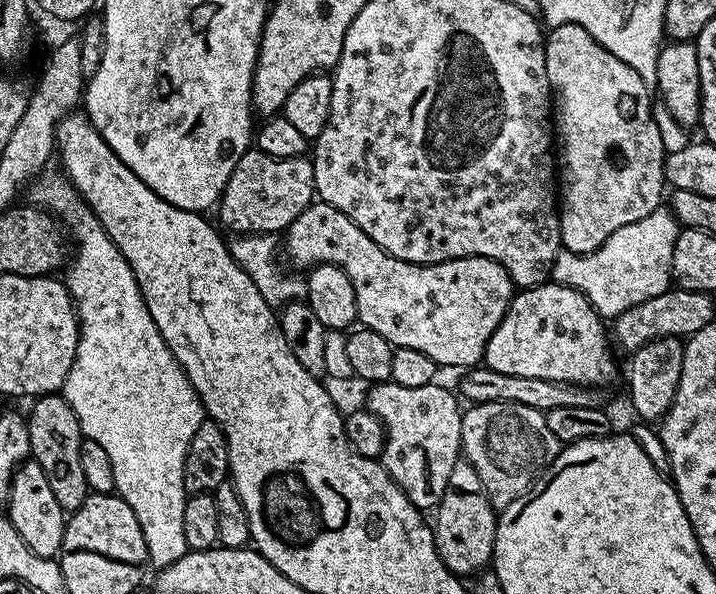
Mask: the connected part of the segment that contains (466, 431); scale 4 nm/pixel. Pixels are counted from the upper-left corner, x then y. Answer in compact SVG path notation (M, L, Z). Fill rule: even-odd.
M518 402L472 404L463 409L460 421L463 459L469 460L474 470L478 470L488 500L497 510L510 506L514 498L524 495L537 483L538 477L554 462L562 447L550 426L546 426L544 413Z

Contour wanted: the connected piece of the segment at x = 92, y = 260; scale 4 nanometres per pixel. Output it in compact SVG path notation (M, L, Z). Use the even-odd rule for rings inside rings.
M57 174L49 188L35 188L31 189L31 203L51 212L74 241L74 255L66 268L66 283L76 304L80 337L74 366L70 366L70 374L66 374L62 395L77 415L83 435L98 442L98 446L110 454L110 466L114 466L115 495L122 497L130 510L134 510L138 526L142 526L142 538L146 538L149 565L159 570L178 562L178 558L190 551L186 533L182 530L182 510L186 499L183 463L186 462L191 439L206 420L204 406L184 368L174 358L170 346L166 346L158 326L154 326L154 318L150 318L150 310L142 298L136 276L126 258L122 258L122 250L114 246L110 234L106 234L98 218L88 209L88 203L76 193L74 185L63 174Z

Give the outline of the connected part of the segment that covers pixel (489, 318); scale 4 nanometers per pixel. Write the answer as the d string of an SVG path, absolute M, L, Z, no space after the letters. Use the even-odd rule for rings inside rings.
M323 202L308 205L298 218L286 229L288 244L292 248L304 248L304 260L308 266L333 264L350 278L358 302L357 321L363 327L382 334L397 348L422 350L434 358L437 366L467 370L479 365L484 351L514 295L514 285L510 274L498 262L481 256L467 256L461 260L447 260L441 264L411 264L394 258L386 250L378 247L364 231L358 227L342 210Z

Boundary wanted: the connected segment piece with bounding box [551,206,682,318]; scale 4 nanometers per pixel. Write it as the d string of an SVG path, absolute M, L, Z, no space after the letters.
M667 207L655 208L646 218L614 230L598 250L586 254L561 250L556 255L551 279L582 293L601 318L614 318L630 310L630 306L668 291L673 283L674 242L678 242L681 227Z

